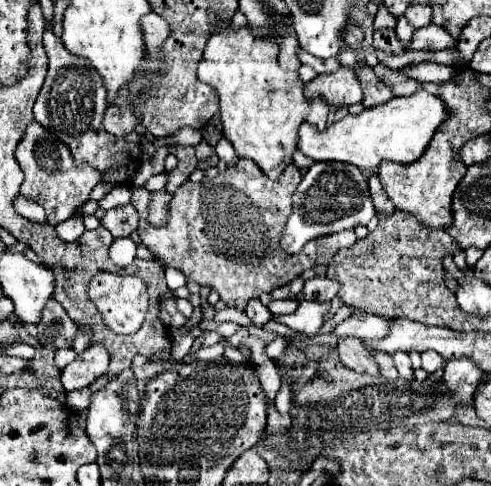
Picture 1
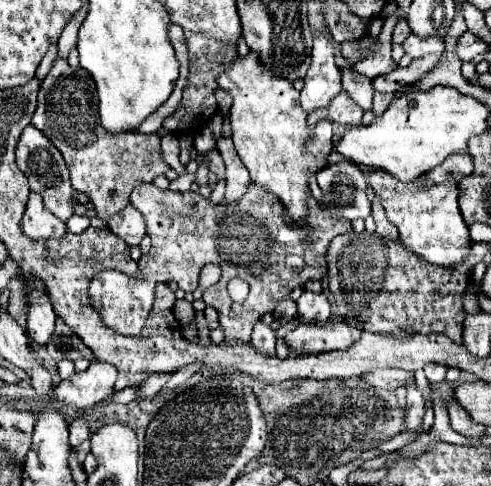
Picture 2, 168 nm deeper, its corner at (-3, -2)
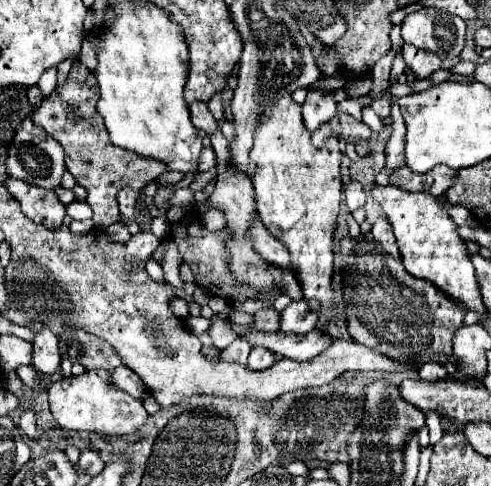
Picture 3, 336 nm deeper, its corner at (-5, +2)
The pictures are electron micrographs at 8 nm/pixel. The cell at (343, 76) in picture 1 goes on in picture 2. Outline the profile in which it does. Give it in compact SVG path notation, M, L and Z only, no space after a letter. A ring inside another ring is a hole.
M341 92L331 100L327 108L315 110L313 114L309 114L307 122L309 122L309 128L315 128L319 120L331 120L345 126L359 126L361 118L363 118L363 110L345 92Z

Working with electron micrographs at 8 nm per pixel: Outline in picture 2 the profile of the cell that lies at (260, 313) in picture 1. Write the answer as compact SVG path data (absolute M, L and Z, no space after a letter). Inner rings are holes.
M257 320L257 324L255 324L255 328L253 328L253 338L251 338L251 346L257 350L257 352L261 352L261 354L265 354L265 356L273 356L275 354L275 332L267 326L267 324L263 324L261 320Z

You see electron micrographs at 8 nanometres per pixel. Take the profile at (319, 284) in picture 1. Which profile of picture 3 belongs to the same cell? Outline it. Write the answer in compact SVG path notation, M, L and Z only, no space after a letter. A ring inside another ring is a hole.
M297 300L291 302L281 312L281 330L283 332L295 332L295 334L307 334L317 326L319 320L319 302L317 300Z

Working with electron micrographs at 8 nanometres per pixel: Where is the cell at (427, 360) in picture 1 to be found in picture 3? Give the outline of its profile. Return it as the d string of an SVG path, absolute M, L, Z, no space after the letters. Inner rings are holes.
M427 362L419 368L419 378L423 380L429 380L429 382L435 382L435 380L443 380L447 378L447 370L443 368L443 364L437 364L437 362Z

